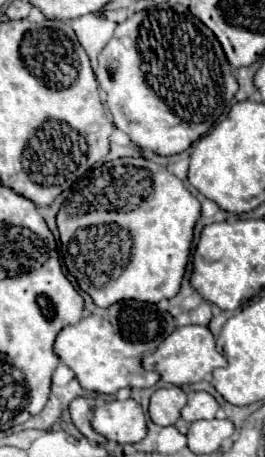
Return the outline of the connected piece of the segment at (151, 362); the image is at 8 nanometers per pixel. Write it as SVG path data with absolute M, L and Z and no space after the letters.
M188 325L188 327L178 327L176 333L172 333L164 341L164 345L160 345L160 349L156 349L148 357L144 357L142 365L148 371L160 373L166 383L184 385L184 383L198 383L198 381L206 379L214 369L224 367L226 365L226 359L216 351L214 335L210 333L208 327Z

